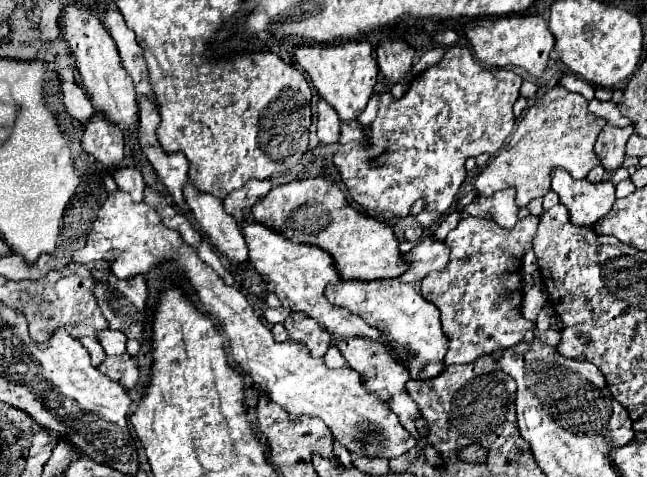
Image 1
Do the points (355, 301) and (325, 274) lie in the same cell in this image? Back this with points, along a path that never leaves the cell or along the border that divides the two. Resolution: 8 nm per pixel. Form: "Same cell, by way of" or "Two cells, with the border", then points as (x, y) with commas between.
Two cells, with the border (341, 278), (338, 282), (333, 282), (326, 287), (324, 291), (326, 299), (330, 303), (349, 309), (354, 315), (361, 317), (361, 320), (363, 320)

